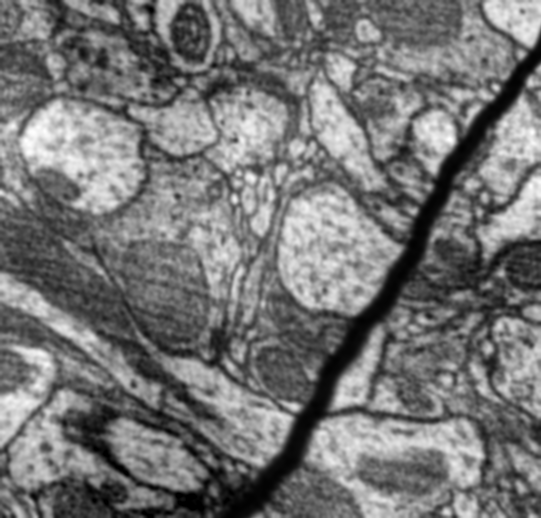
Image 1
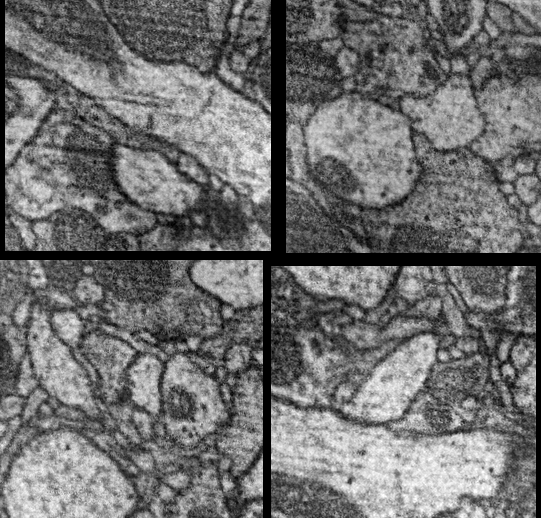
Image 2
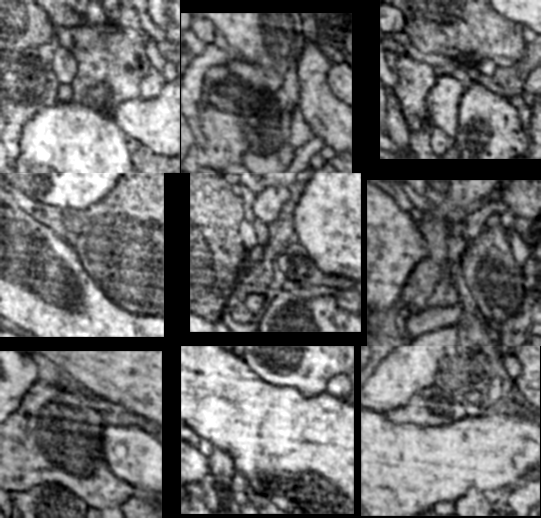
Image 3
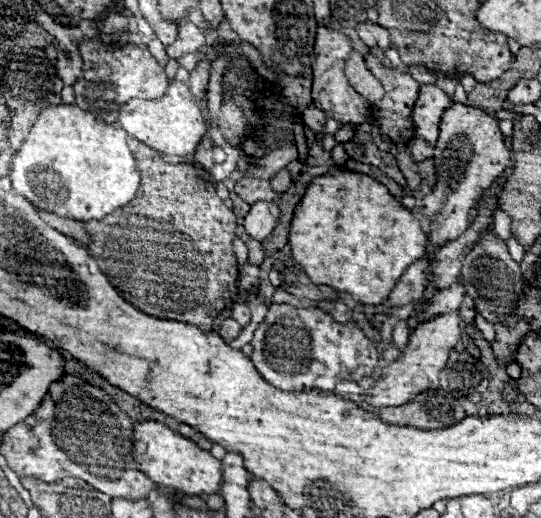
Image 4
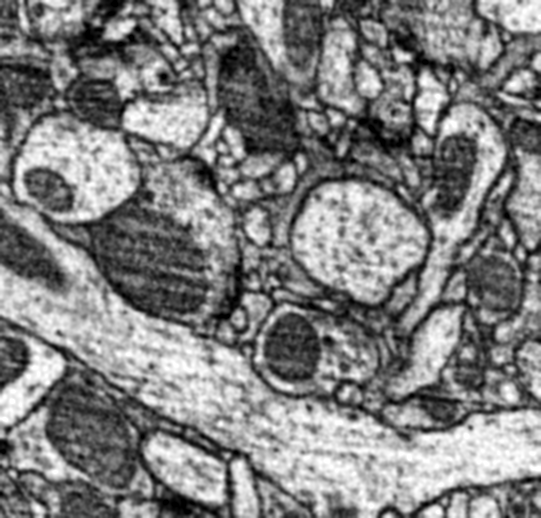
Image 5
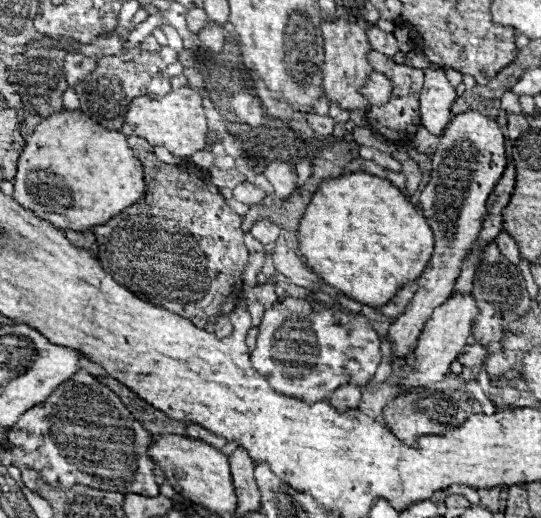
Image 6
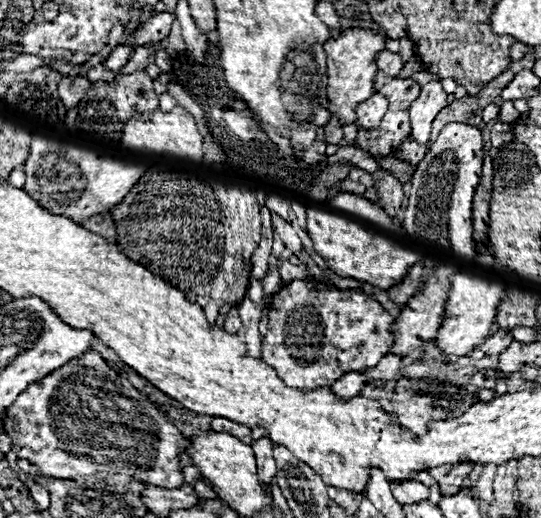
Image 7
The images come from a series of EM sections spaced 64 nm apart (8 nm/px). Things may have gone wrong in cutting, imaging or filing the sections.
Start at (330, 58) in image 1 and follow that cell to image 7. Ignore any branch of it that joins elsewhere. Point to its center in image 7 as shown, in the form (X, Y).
(371, 112)

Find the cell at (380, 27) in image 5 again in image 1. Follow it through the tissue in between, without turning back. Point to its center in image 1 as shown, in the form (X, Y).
(366, 32)

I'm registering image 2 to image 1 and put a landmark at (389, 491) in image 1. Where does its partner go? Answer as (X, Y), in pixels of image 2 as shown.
(400, 504)

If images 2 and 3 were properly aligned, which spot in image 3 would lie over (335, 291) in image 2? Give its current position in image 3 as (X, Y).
(350, 271)

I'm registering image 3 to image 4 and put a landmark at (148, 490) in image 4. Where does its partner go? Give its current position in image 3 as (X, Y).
(129, 495)

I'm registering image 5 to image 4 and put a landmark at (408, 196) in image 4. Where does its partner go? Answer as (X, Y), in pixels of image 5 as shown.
(409, 198)

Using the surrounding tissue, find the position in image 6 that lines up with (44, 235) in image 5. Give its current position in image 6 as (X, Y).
(44, 234)

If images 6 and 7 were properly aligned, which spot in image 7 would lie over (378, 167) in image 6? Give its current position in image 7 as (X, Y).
(362, 187)

